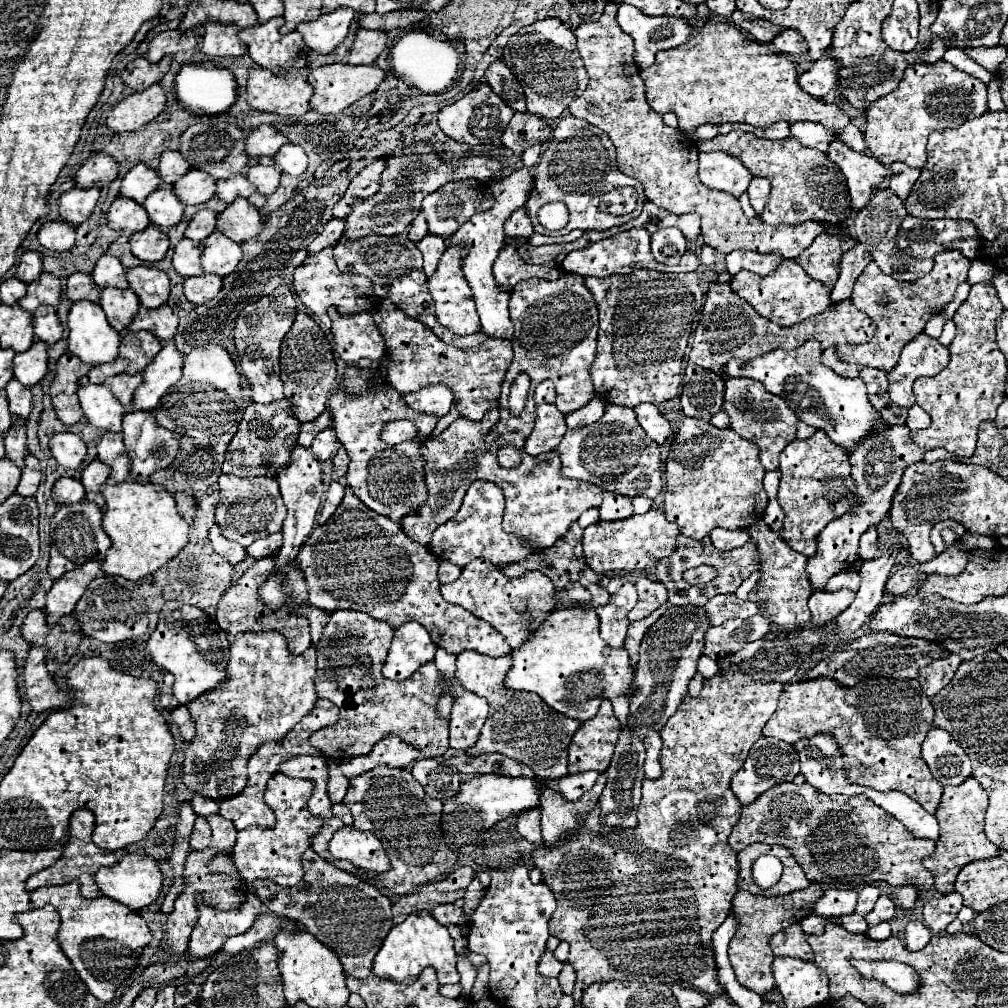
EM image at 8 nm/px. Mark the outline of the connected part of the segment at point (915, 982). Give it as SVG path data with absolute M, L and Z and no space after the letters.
M850 959L850 963L862 977L878 979L898 993L914 993L920 987L920 977L910 965L898 961L872 963L872 961L856 961L856 959Z

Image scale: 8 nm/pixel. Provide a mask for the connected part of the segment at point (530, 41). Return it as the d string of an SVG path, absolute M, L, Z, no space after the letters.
M542 19L510 37L502 61L512 69L526 93L528 113L558 119L568 105L588 87L588 73L576 49L576 37L568 25L558 19Z

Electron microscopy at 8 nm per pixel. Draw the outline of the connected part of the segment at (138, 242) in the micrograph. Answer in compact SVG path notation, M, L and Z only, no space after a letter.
M150 225L144 231L134 233L130 239L130 251L142 261L150 261L150 263L160 261L164 259L168 249L170 249L168 235L154 225Z

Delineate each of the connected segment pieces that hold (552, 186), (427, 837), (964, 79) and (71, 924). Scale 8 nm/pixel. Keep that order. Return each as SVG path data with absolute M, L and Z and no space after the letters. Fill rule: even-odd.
M566 115L558 123L558 127L552 133L552 141L546 145L546 151L542 153L540 163L534 167L534 175L536 175L534 189L532 189L532 193L530 193L530 197L528 197L526 205L524 205L530 219L532 219L532 225L534 225L536 233L542 233L542 235L566 235L572 229L604 231L604 229L610 229L610 227L624 225L630 219L640 215L642 205L646 201L642 183L638 179L628 177L628 175L624 175L624 173L620 173L616 169L616 153L614 151L616 149L614 149L610 137L600 127L594 127L584 119L576 119L574 115ZM622 185L636 187L636 191L638 191L638 207L636 207L636 211L632 211L632 213L628 213L624 217L614 217L610 213L600 213L598 211L600 197L604 193L616 189L616 187L622 187ZM552 201L562 201L562 203L566 203L566 207L570 207L570 225L566 229L562 229L562 231L548 231L538 221L538 215L536 215L538 209L542 205L546 205L546 203L552 203Z
M376 767L352 777L344 805L348 805L352 811L354 827L376 833L392 861L392 869L388 873L376 875L386 893L408 895L416 887L438 879L456 865L458 853L448 849L440 827L442 801L428 797L408 769Z
M946 61L934 65L914 65L908 67L904 81L896 93L874 101L866 111L866 145L870 153L890 167L896 161L902 161L910 167L924 167L926 161L926 141L928 135L936 129L960 127L968 119L980 117L988 111L986 103L986 85L976 77L956 69Z
M78 881L56 887L40 887L32 891L30 897L32 907L44 907L46 903L50 903L58 909L58 913L62 915L58 941L64 947L66 957L72 961L90 993L102 1003L112 1003L116 989L138 967L144 947L152 941L152 933L146 921L138 913L134 913L126 905L120 905L118 901L112 901L110 897L86 899L80 893Z

